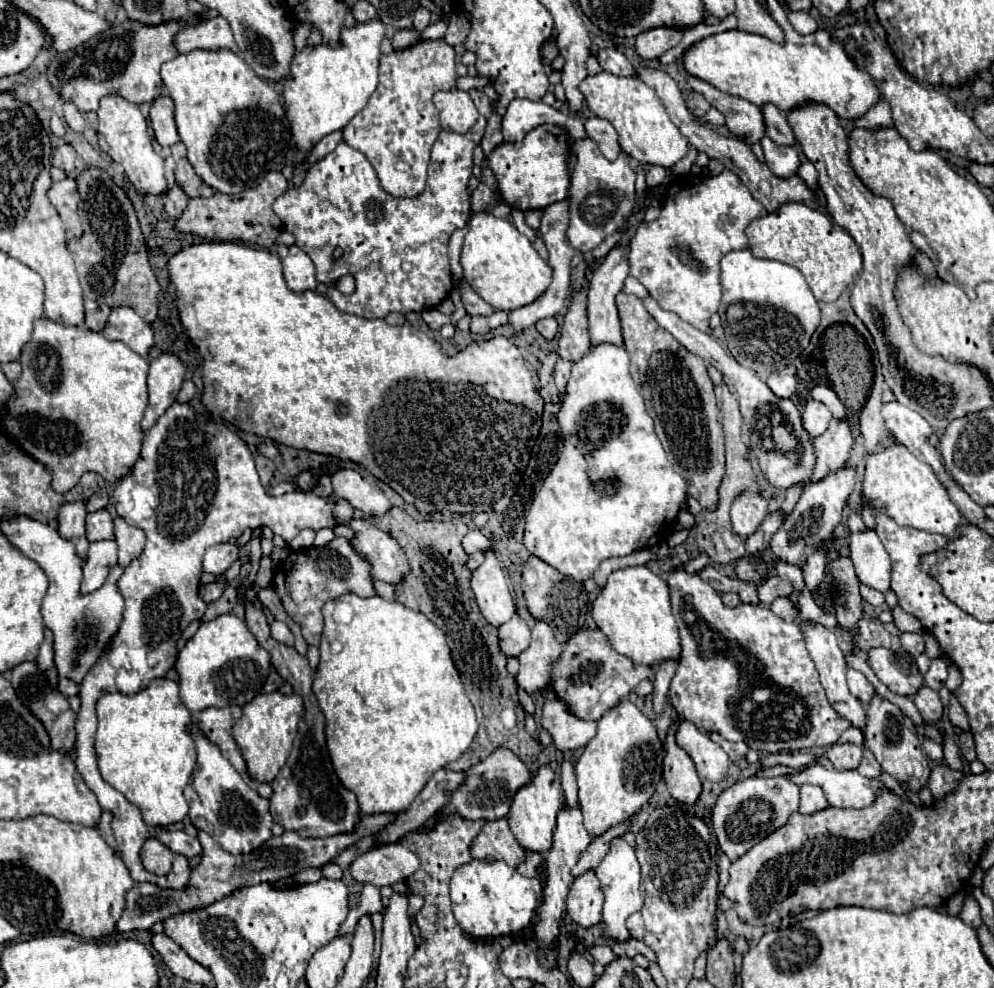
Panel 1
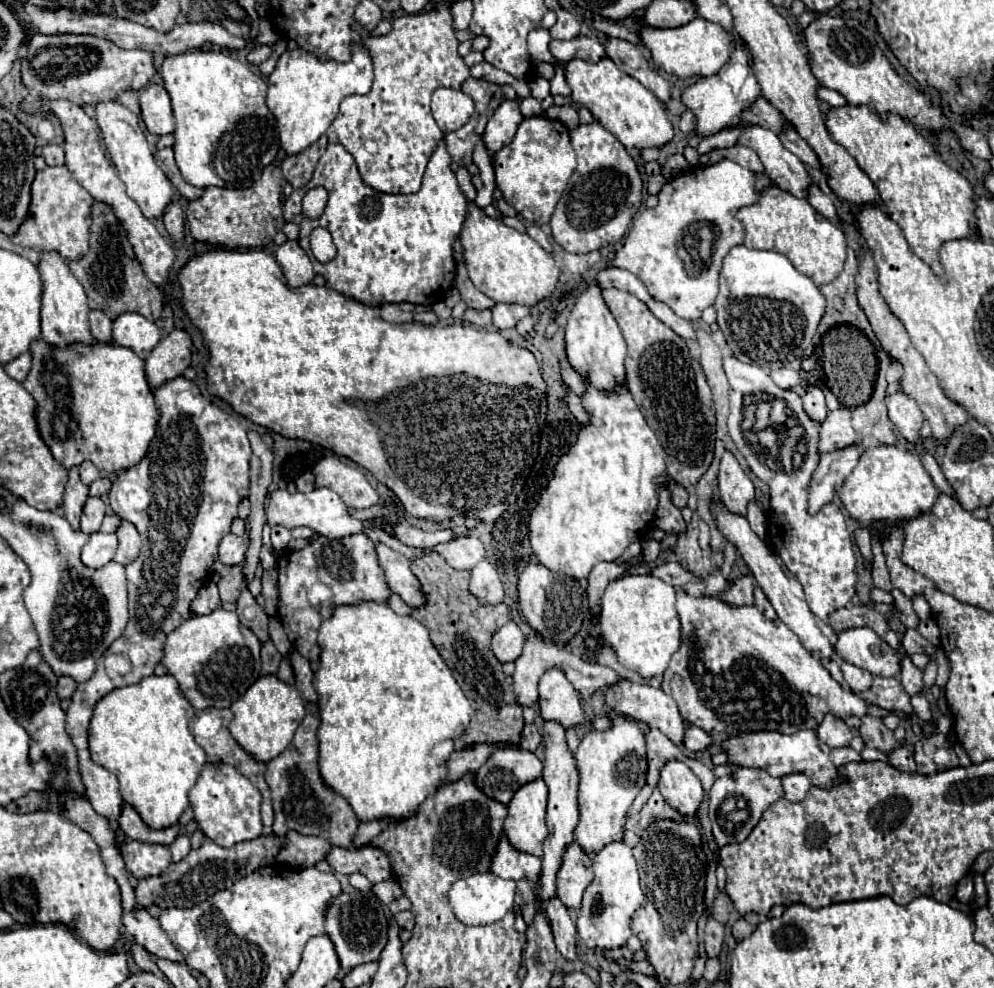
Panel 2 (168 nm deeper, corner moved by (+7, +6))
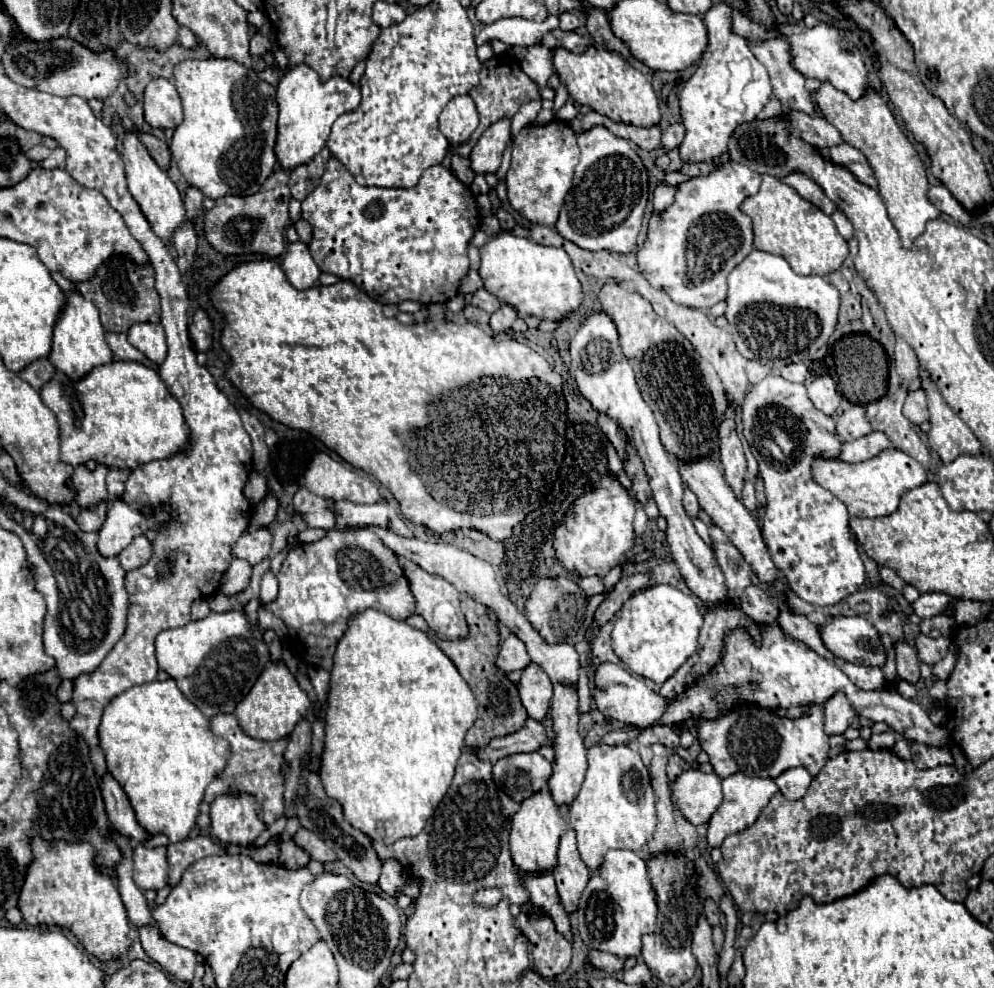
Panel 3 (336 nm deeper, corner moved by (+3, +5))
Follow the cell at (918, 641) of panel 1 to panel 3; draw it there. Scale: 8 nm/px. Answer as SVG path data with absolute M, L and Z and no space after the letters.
M919 634L917 636L917 656L921 662L933 666L937 664L945 654L947 654L947 648L949 648L949 640L947 638L931 638L931 636L923 636Z

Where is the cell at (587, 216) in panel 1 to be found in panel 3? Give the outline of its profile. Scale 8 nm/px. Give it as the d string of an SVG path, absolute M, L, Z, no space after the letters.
M595 126L577 136L581 160L575 168L573 186L555 224L559 234L585 250L611 250L627 254L637 244L649 186L647 170L625 138L615 136L605 126Z

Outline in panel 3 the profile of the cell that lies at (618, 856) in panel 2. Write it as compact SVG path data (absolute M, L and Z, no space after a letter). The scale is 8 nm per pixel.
M609 850L603 866L593 872L583 890L577 916L579 936L589 948L611 952L619 958L639 958L641 936L653 934L657 920L655 890L649 882L645 860L631 850Z

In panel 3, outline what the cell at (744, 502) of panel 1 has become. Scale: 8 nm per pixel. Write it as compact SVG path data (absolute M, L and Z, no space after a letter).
M731 404L727 406L723 414L723 422L719 426L719 438L721 438L721 464L727 484L733 488L737 498L741 498L741 488L745 482L745 454L741 440L735 432L735 410L731 410Z

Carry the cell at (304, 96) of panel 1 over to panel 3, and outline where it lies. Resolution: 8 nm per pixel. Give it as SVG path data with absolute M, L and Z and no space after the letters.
M307 64L295 66L287 72L277 86L277 102L279 102L279 122L277 122L277 142L275 156L283 170L293 170L301 164L307 164L321 152L325 146L333 122L359 106L361 92L359 86L351 84L347 78L335 76L329 82L321 82L319 74L311 70Z

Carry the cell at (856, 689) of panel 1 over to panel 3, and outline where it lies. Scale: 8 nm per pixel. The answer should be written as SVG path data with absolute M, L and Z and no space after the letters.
M843 664L843 672L849 676L849 680L859 688L859 690L879 690L885 686L885 678L881 668L871 668L863 664Z

